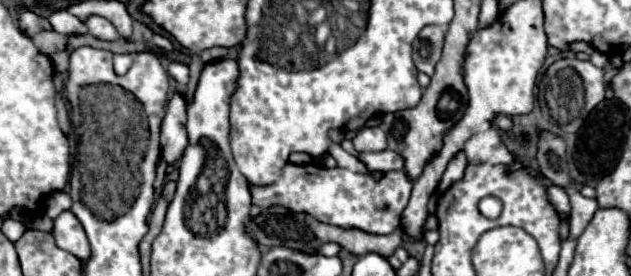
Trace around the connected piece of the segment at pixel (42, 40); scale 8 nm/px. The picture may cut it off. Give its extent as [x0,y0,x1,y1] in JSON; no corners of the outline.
[32,32,66,54]

